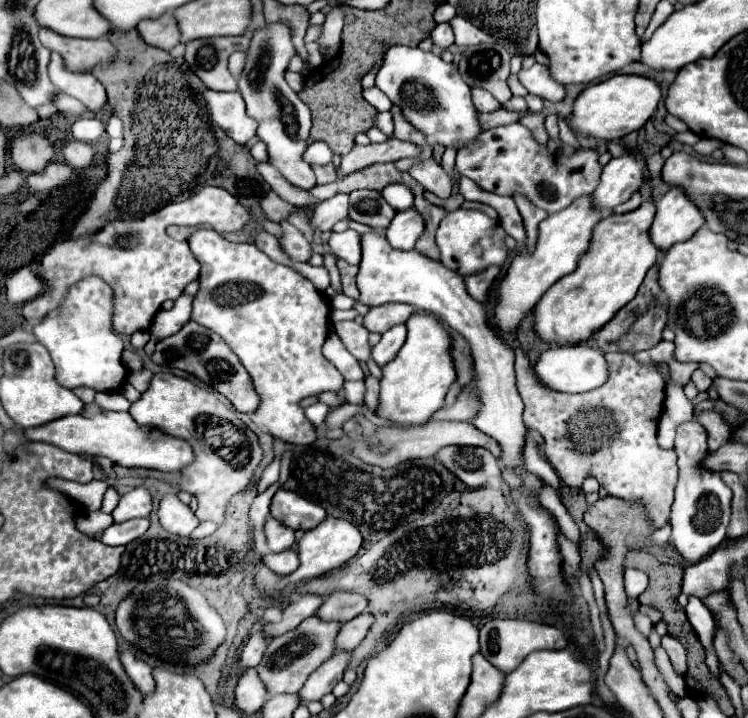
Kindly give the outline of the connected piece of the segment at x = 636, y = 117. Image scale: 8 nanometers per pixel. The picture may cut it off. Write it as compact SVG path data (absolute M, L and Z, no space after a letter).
M616 74L604 82L588 86L574 102L574 112L568 118L572 128L582 136L594 136L600 140L616 140L630 132L644 128L662 98L662 88L658 80L634 74Z

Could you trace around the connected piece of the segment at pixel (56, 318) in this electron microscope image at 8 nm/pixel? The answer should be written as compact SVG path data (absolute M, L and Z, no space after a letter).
M96 276L72 286L64 304L34 326L34 336L48 348L56 366L56 380L66 388L88 386L96 392L116 392L128 376L126 366L122 366L124 342L112 330L112 288Z

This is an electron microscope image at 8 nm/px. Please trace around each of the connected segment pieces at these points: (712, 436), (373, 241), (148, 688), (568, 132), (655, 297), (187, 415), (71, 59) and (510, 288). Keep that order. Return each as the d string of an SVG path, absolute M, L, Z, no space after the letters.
M713 410L701 412L698 421L708 432L708 449L714 451L732 440L732 427Z
M364 234L362 236L362 262L358 272L358 302L366 306L380 306L386 302L406 302L416 310L428 310L440 316L452 330L460 332L472 346L472 356L476 362L476 398L480 402L480 410L472 418L472 424L500 442L504 456L500 458L502 466L514 470L522 466L522 446L526 426L522 422L522 398L516 390L514 376L514 348L508 346L500 336L496 326L490 322L486 308L476 302L464 286L464 278L444 264L422 256L416 250L396 250L388 244L388 240L380 234Z
M122 652L120 654L120 662L124 664L124 670L128 672L128 678L140 688L142 696L148 696L150 692L154 692L154 678L152 678L152 670L146 662L138 660L132 652Z
M558 115L559 136L564 144L571 144L576 150L580 149L580 144L577 141L572 129L567 124L565 117Z
M656 264L648 270L632 304L628 304L628 308L622 308L614 316L612 322L604 324L604 328L600 328L600 332L596 332L594 340L602 352L632 352L634 354L640 350L648 350L662 340L662 330L668 320L666 310L668 310L668 298L662 292L662 288L658 286L658 264Z
M156 372L150 388L132 402L130 414L138 424L152 424L158 430L184 438L192 444L198 460L182 470L180 488L198 498L196 516L200 520L224 522L228 500L250 482L262 460L262 448L256 434L212 392L172 372Z
M40 28L40 42L58 52L66 66L74 72L90 72L96 64L106 64L114 56L114 46L108 38L84 40L84 38L68 38L52 32L50 28Z
M592 194L576 198L574 204L566 206L564 210L548 216L540 224L540 234L536 242L534 254L516 254L506 278L500 282L498 288L498 308L496 308L496 326L500 330L514 330L520 320L526 316L528 310L532 310L538 300L544 296L544 292L562 276L574 272L578 266L580 256L590 248L592 240L592 228L600 222L600 212L592 208Z

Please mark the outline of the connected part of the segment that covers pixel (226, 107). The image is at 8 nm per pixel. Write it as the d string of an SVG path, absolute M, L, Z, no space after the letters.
M206 90L204 100L210 110L212 122L226 130L226 134L238 144L248 144L256 136L258 124L246 114L246 106L240 92Z

